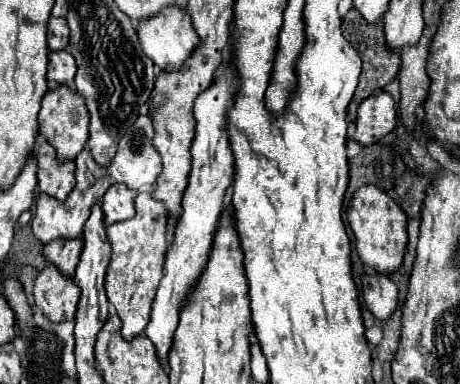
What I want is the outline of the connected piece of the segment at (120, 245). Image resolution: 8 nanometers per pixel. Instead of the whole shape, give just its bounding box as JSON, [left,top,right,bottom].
[105,193,167,341]

